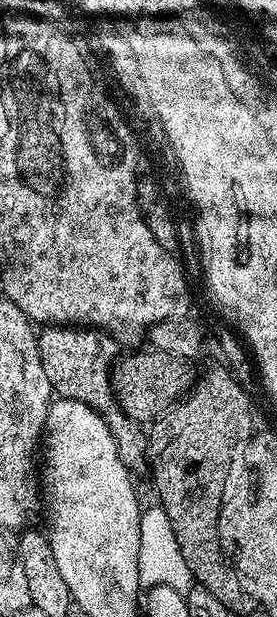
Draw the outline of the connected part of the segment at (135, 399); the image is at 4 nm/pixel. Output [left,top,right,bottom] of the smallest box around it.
[112,350,195,426]

